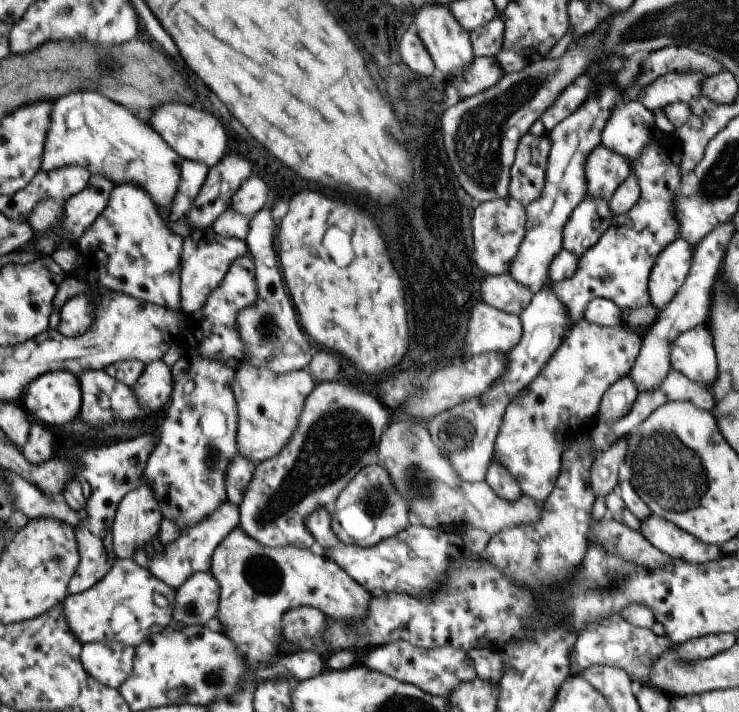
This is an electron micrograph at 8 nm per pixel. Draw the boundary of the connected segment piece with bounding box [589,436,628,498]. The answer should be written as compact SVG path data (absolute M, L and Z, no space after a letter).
M627 437L615 440L612 445L595 457L589 468L589 488L595 497L605 497L614 488L617 482L619 464L624 461L627 450Z

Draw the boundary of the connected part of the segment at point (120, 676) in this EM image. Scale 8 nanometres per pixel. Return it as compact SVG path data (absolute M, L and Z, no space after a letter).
M113 640L85 643L79 652L83 670L95 682L118 689L131 674L134 648Z

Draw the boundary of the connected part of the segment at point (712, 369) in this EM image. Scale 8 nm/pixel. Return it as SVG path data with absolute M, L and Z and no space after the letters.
M707 325L682 332L669 346L671 369L681 372L691 382L712 389L717 378L717 364Z

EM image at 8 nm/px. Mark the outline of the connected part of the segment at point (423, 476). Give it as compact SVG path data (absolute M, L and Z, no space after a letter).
M396 417L395 420L397 422L388 422L383 429L377 444L376 463L385 468L393 488L407 502L410 512L419 516L423 525L445 531L450 525L464 525L492 535L521 524L529 526L539 520L541 508L537 508L533 498L520 494L517 500L507 502L495 496L484 480L463 482L451 468L449 460L439 454L424 423L417 424Z

